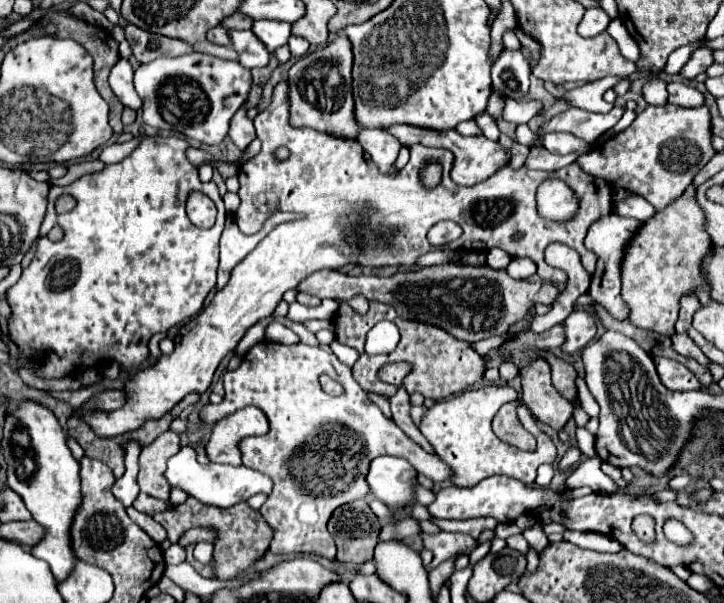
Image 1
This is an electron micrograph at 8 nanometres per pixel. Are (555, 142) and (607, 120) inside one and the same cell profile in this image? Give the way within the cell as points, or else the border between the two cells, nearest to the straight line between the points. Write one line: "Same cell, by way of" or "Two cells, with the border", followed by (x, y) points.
Two cells, with the border (541, 144), (543, 136), (547, 132), (568, 132), (593, 145)

